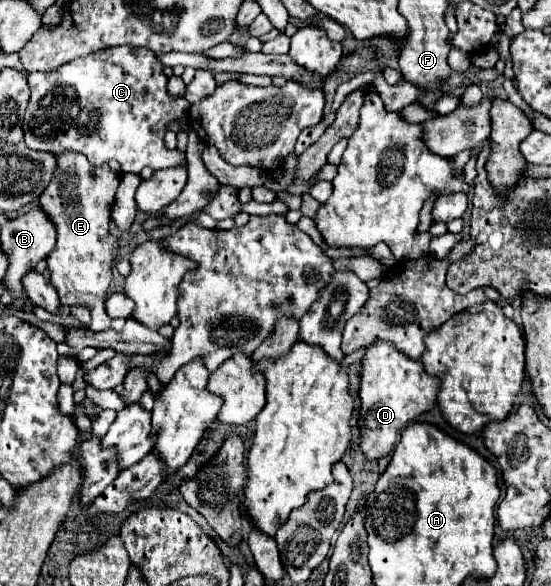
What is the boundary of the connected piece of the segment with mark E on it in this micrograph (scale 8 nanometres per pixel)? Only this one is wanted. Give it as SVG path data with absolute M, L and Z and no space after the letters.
M64 151L56 155L54 179L40 195L40 209L54 223L58 239L54 251L46 255L50 269L50 283L56 287L62 305L86 305L92 313L88 329L104 331L110 327L104 301L112 281L112 267L118 257L118 239L108 233L110 209L120 185L120 175L108 165L94 167L84 155L76 151Z

